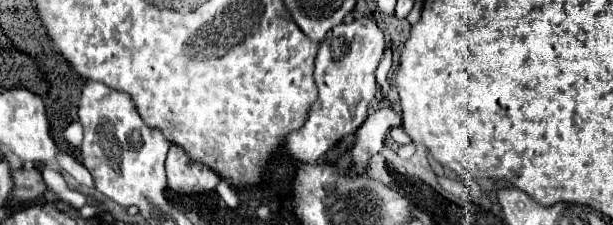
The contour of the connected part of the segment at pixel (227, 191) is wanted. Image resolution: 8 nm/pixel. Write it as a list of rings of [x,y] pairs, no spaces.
[[[219,182],[219,186],[217,186],[217,194],[223,198],[223,202],[229,206],[229,208],[237,208],[237,194],[235,194],[235,190],[227,184],[227,182]]]

